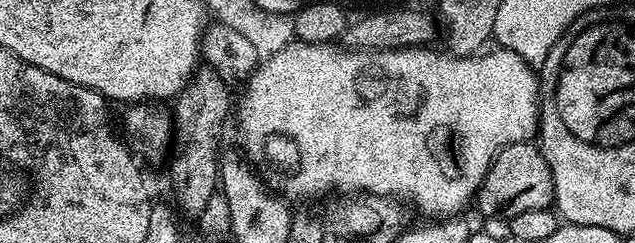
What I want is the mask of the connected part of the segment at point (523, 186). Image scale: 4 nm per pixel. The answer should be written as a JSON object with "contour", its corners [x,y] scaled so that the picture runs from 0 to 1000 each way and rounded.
{"contour":[[[839,580],[814,584],[805,601],[795,601],[778,650],[778,667],[769,691],[765,733],[750,802],[750,852],[765,897],[792,897],[802,905],[819,889],[819,872],[833,872],[838,856],[868,860],[872,823],[872,745],[869,708],[857,658],[852,613]]]}

